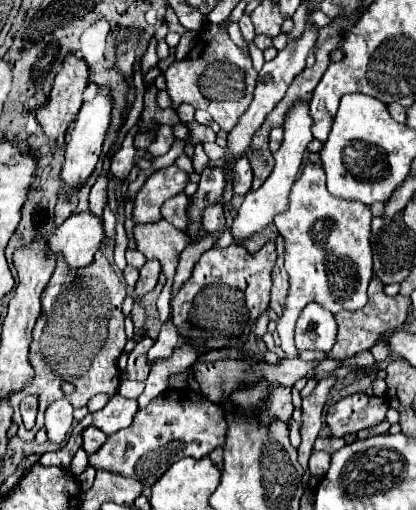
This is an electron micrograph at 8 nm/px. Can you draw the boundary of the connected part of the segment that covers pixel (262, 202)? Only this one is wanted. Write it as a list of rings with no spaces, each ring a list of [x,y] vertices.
[[[298,102],[292,106],[292,110],[288,112],[286,116],[286,122],[284,122],[284,142],[280,146],[280,150],[274,154],[274,170],[272,174],[268,176],[268,180],[256,190],[256,192],[248,192],[232,226],[230,226],[230,232],[232,236],[238,240],[238,244],[242,246],[246,240],[250,240],[254,234],[262,232],[266,226],[270,226],[274,222],[274,216],[280,214],[280,212],[286,212],[288,210],[288,196],[290,196],[290,190],[292,190],[292,184],[300,172],[300,166],[302,166],[302,158],[304,158],[304,152],[306,152],[306,146],[308,142],[312,140],[312,132],[310,132],[310,126],[312,126],[312,118],[308,114],[308,104],[304,102]]]

